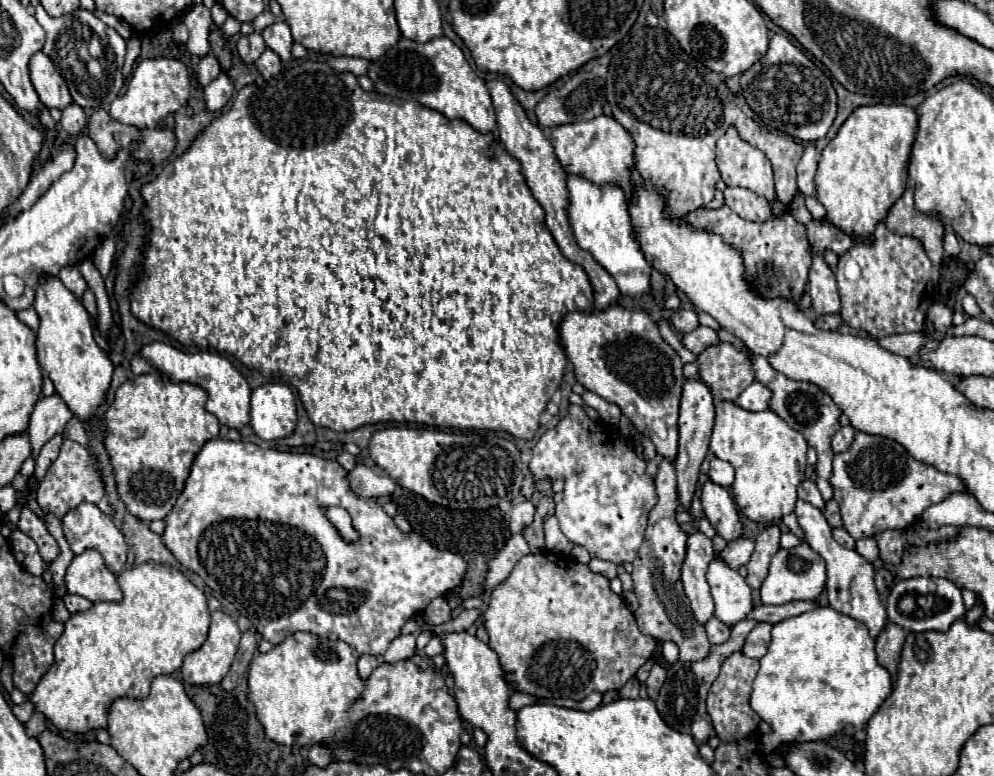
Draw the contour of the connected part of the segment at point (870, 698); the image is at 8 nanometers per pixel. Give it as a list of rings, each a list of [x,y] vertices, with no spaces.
[[[824,605],[824,607],[818,607],[814,611],[808,611],[808,613],[802,613],[798,617],[790,617],[790,619],[784,619],[780,623],[776,623],[772,627],[772,643],[768,647],[768,653],[760,659],[760,671],[754,679],[754,693],[752,693],[752,699],[750,699],[750,705],[752,709],[772,727],[772,733],[764,734],[760,743],[764,755],[770,755],[774,752],[774,749],[782,743],[782,741],[826,741],[826,739],[832,739],[832,735],[840,735],[840,731],[844,731],[844,735],[854,735],[856,731],[860,731],[862,727],[866,727],[866,723],[872,719],[872,715],[876,715],[876,711],[882,707],[882,703],[888,699],[888,695],[892,693],[892,677],[888,673],[886,667],[882,667],[878,661],[876,661],[876,651],[874,651],[874,639],[872,635],[868,633],[868,627],[848,615],[842,615],[838,611],[834,611],[830,605]]]

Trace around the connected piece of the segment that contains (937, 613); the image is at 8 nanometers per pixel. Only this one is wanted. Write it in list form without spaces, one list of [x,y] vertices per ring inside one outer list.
[[[912,577],[912,579],[900,579],[892,587],[888,601],[886,601],[888,619],[906,631],[922,633],[922,631],[946,631],[954,621],[962,619],[966,615],[966,607],[962,601],[960,589],[948,581],[936,577],[936,583],[932,577]]]

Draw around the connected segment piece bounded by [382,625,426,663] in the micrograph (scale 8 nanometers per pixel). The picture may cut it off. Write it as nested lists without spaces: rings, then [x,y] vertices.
[[[422,625],[416,633],[412,633],[412,635],[400,635],[400,637],[396,637],[392,643],[390,643],[390,647],[386,649],[386,653],[382,655],[382,659],[386,661],[386,663],[396,663],[396,661],[402,661],[402,659],[410,659],[412,657],[412,649],[414,649],[414,639],[416,639],[416,635],[424,629],[426,625]]]

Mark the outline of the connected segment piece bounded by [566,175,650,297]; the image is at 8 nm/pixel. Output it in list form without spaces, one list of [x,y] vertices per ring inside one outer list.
[[[568,175],[568,221],[576,243],[592,253],[592,257],[616,279],[622,295],[638,297],[650,289],[650,263],[640,251],[632,219],[628,215],[628,199],[620,185],[596,185],[582,175]]]

